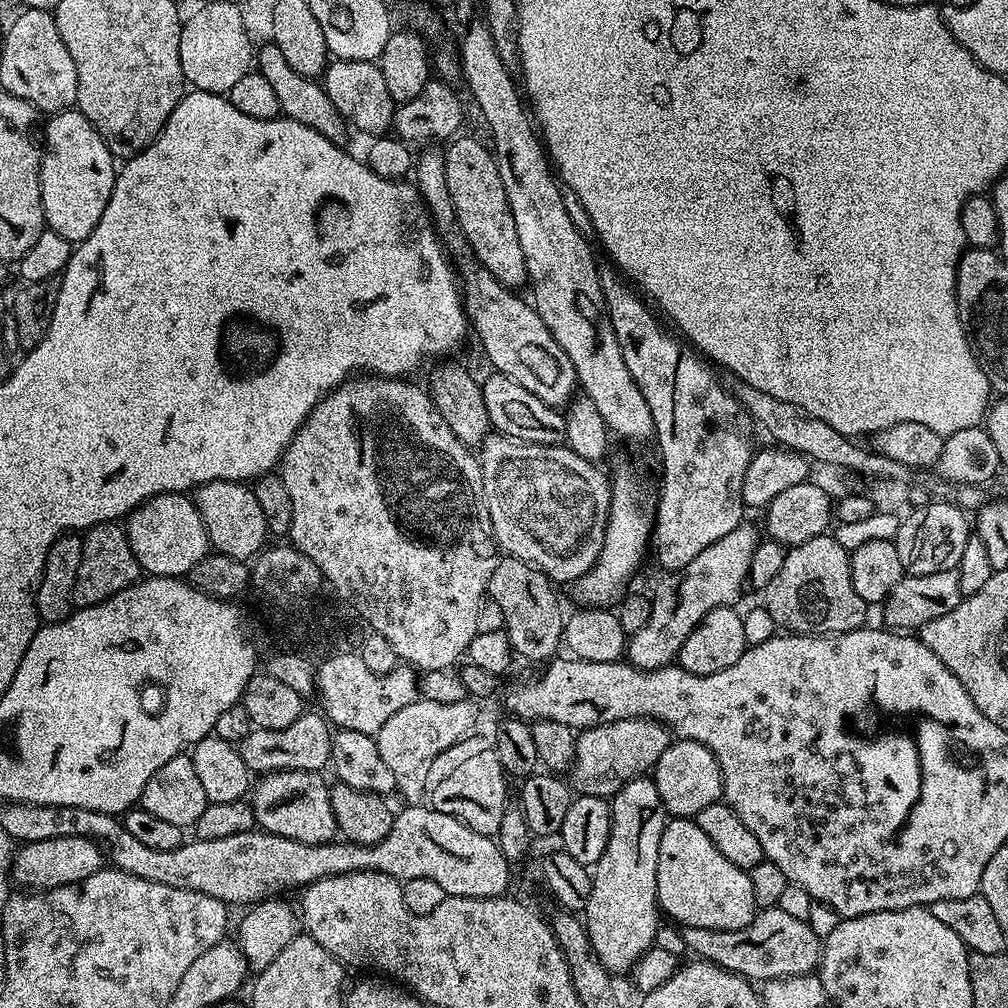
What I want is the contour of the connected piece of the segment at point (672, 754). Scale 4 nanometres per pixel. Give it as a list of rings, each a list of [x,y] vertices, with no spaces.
[[[677,739],[658,758],[654,769],[658,796],[664,803],[664,811],[672,818],[694,818],[706,806],[721,803],[724,783],[718,762],[712,751],[693,740]]]

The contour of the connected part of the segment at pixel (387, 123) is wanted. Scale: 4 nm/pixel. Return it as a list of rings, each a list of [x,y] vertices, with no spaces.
[[[333,59],[324,71],[322,83],[341,118],[351,127],[353,124],[358,131],[365,132],[368,138],[385,135],[393,127],[398,105],[390,98],[390,90],[386,90],[386,78],[382,78],[379,63]]]

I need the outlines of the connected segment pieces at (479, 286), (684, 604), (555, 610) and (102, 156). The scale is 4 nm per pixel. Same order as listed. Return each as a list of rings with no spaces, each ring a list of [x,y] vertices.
[[[428,146],[414,160],[414,183],[420,189],[428,212],[432,215],[433,225],[448,253],[452,267],[456,270],[459,283],[462,285],[464,311],[468,314],[471,331],[476,332],[488,360],[495,371],[509,376],[518,386],[526,386],[530,394],[542,398],[546,406],[563,409],[572,403],[578,392],[578,381],[574,362],[566,358],[566,350],[554,342],[554,334],[546,330],[535,307],[524,300],[513,289],[507,288],[496,280],[486,266],[474,254],[468,239],[462,234],[456,220],[454,202],[450,198],[450,186],[446,186],[446,162],[443,151],[436,146]]]
[[[742,522],[726,538],[718,538],[714,546],[706,546],[690,566],[686,566],[682,571],[675,574],[665,575],[664,581],[656,588],[656,593],[651,593],[652,609],[650,610],[650,622],[638,630],[638,634],[627,637],[626,640],[626,660],[636,668],[641,668],[643,672],[652,672],[656,668],[667,668],[679,657],[682,650],[682,642],[690,638],[690,634],[702,622],[702,618],[715,608],[727,608],[735,605],[736,599],[743,594],[744,588],[748,584],[748,571],[750,570],[750,558],[754,558],[754,550],[760,545],[762,532],[759,527]]]
[[[509,555],[497,559],[488,583],[488,596],[502,609],[505,619],[503,631],[507,632],[517,657],[548,662],[559,653],[556,651],[561,651],[566,612],[560,609],[556,591],[557,585],[534,565]]]
[[[80,111],[58,112],[49,120],[52,121],[44,128],[44,144],[42,140],[40,158],[44,222],[51,231],[62,234],[62,238],[79,242],[90,238],[94,226],[98,226],[98,218],[102,218],[102,210],[106,210],[106,202],[110,202],[110,194],[116,185],[118,164],[104,139],[98,134],[98,130],[94,130],[92,123]]]

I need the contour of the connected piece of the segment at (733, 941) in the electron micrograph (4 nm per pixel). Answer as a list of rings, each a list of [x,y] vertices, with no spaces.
[[[779,906],[761,908],[756,917],[742,930],[706,930],[698,926],[680,928],[687,951],[728,972],[736,972],[745,980],[763,982],[787,976],[807,976],[820,967],[821,937],[816,937],[813,925],[786,914]]]

